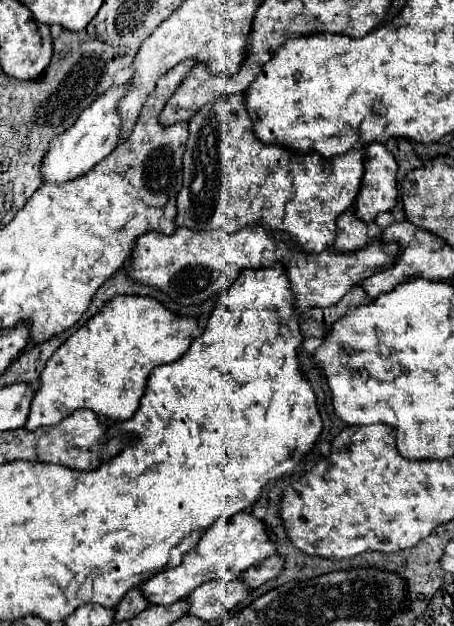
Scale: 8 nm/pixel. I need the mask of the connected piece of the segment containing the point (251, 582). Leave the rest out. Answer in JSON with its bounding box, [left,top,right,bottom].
[242,555,282,591]

